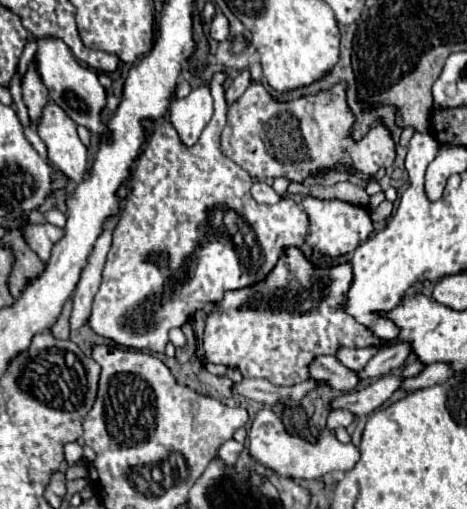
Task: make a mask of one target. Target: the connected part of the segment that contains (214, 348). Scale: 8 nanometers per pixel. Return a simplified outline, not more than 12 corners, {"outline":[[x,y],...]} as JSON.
{"outline":[[287,247],[227,291],[201,363],[297,385],[319,355],[391,347],[347,311],[351,263]]}

